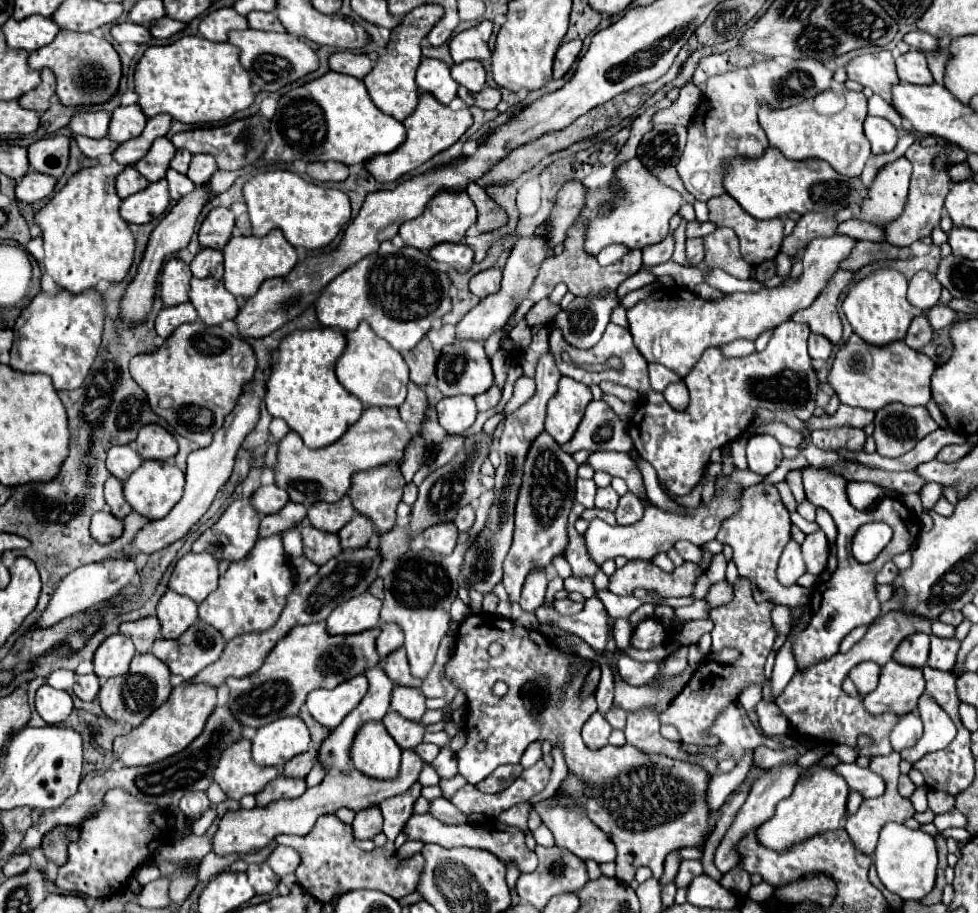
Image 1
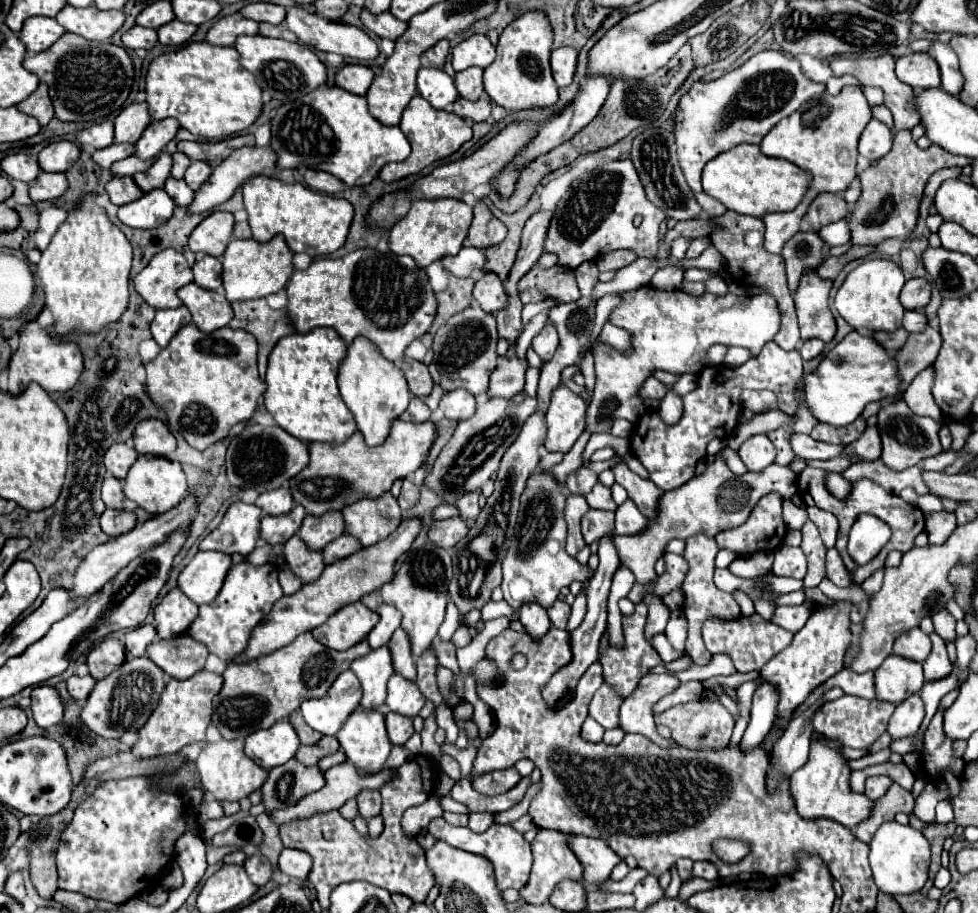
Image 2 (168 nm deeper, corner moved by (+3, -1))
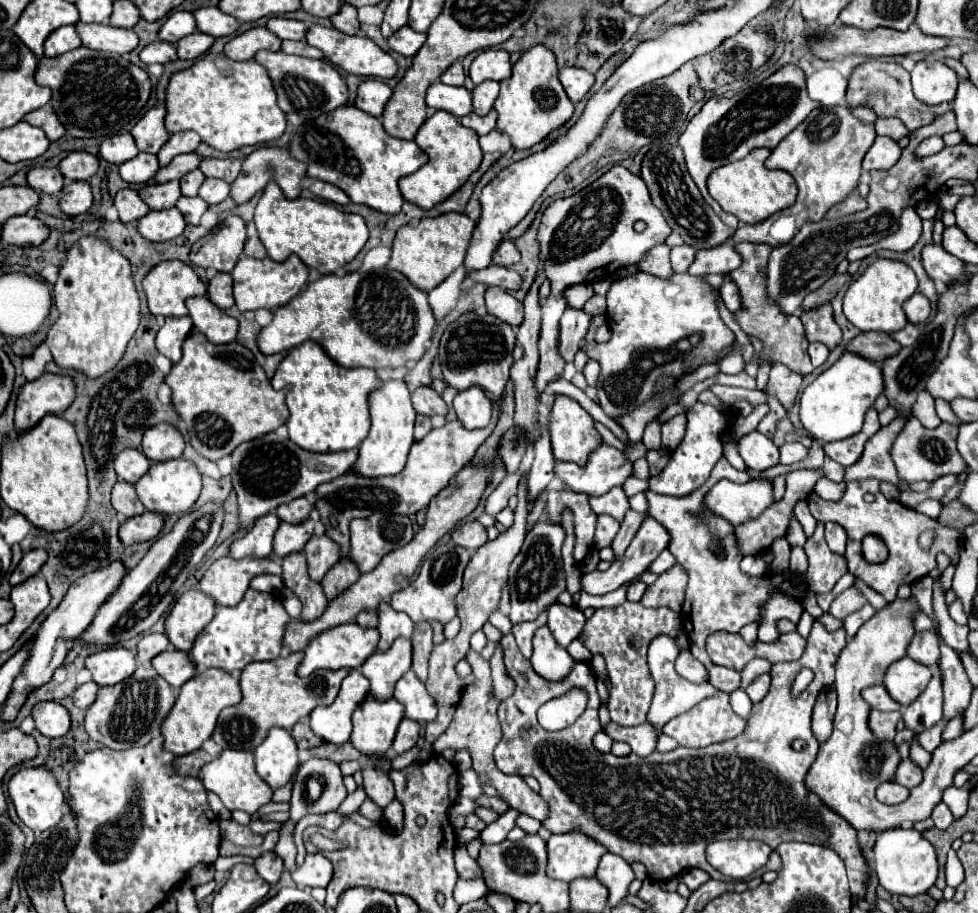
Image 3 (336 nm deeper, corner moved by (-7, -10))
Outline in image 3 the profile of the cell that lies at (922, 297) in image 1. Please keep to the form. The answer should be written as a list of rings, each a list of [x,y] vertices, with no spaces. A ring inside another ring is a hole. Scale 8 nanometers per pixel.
[[[915,292],[905,304],[903,304],[903,310],[905,310],[905,316],[911,324],[919,324],[919,322],[925,322],[929,318],[929,312],[931,312],[931,304],[929,300]]]

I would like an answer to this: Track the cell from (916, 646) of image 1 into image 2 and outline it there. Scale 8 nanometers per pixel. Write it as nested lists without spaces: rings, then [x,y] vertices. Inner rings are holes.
[[[915,627],[913,631],[907,631],[895,639],[893,653],[897,653],[899,657],[921,663],[931,653],[931,639],[919,627]]]

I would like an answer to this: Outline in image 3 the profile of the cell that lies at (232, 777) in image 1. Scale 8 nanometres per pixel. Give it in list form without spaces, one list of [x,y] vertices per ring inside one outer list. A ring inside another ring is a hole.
[[[223,750],[221,756],[209,764],[203,766],[201,772],[203,784],[209,792],[217,794],[221,798],[221,802],[229,808],[229,810],[243,810],[249,814],[255,814],[263,804],[271,802],[273,790],[267,788],[267,784],[263,784],[263,780],[259,780],[257,772],[255,772],[255,760],[253,760],[253,752],[239,752],[239,750]]]

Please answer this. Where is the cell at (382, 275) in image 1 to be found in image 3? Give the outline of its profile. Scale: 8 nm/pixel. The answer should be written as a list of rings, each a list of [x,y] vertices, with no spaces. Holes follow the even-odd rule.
[[[381,268],[369,274],[345,274],[321,276],[317,282],[309,282],[301,294],[297,294],[289,304],[273,310],[273,320],[257,334],[257,346],[263,354],[277,354],[291,350],[305,340],[315,340],[333,362],[343,368],[399,368],[407,362],[417,362],[423,358],[427,344],[435,328],[435,316],[429,308],[427,294],[419,292],[405,276]]]

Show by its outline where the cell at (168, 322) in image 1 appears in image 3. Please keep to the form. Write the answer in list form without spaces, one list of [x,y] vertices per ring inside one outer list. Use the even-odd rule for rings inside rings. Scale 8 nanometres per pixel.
[[[189,316],[183,318],[165,318],[165,324],[157,332],[157,350],[167,356],[171,362],[181,360],[181,344],[191,334],[193,320]]]

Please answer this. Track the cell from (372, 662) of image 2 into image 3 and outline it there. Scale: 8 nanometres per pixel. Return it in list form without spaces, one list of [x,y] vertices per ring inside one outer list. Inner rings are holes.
[[[397,638],[387,652],[375,652],[361,666],[361,672],[371,682],[371,696],[389,700],[395,682],[411,668],[411,640]]]

